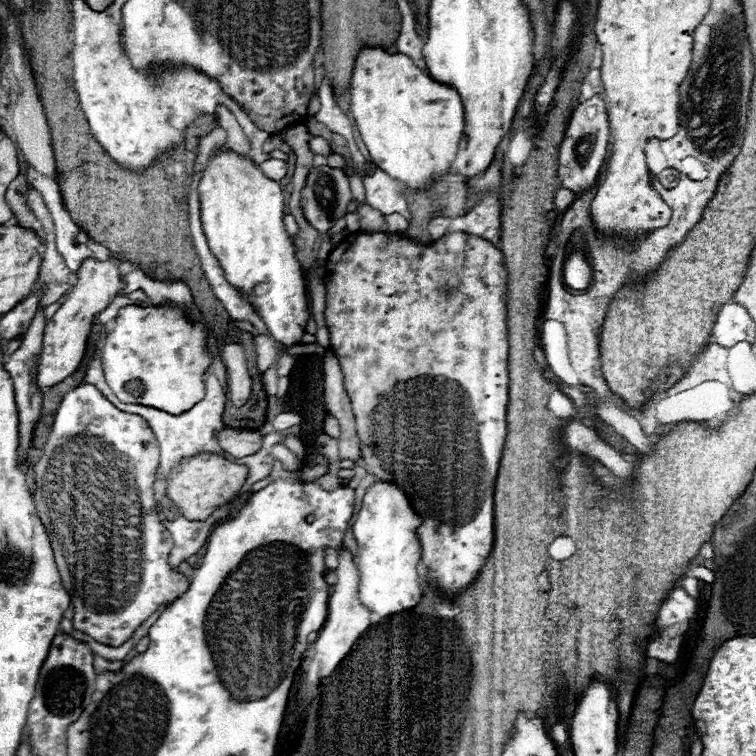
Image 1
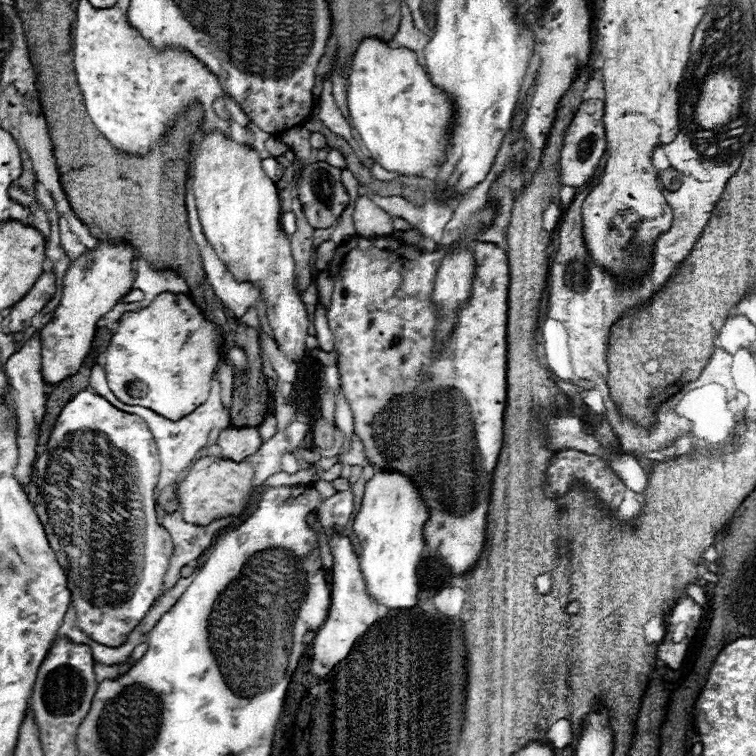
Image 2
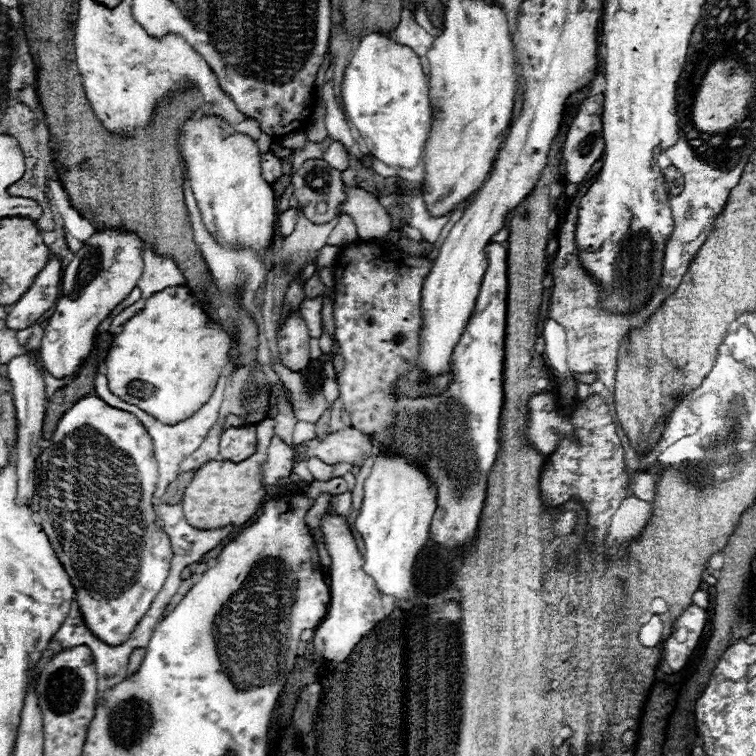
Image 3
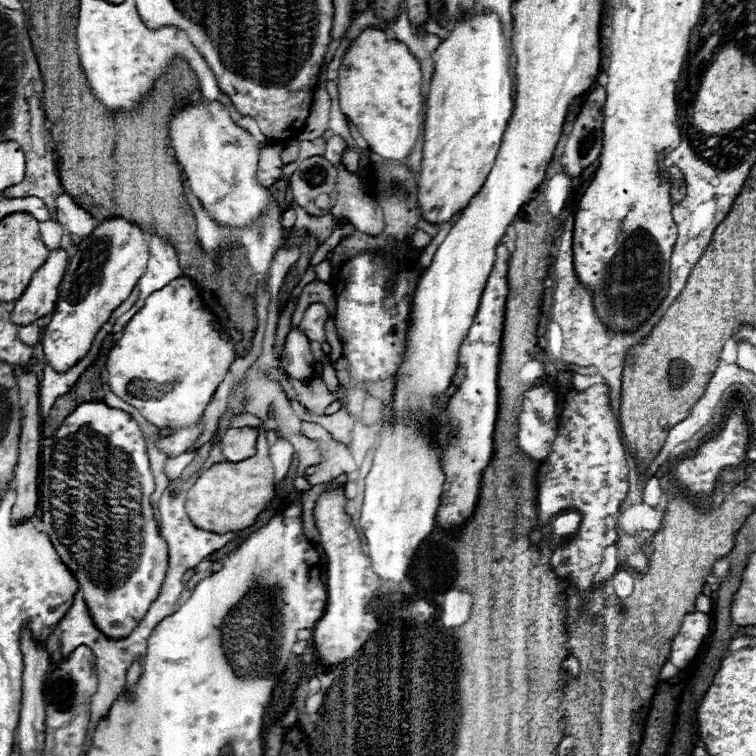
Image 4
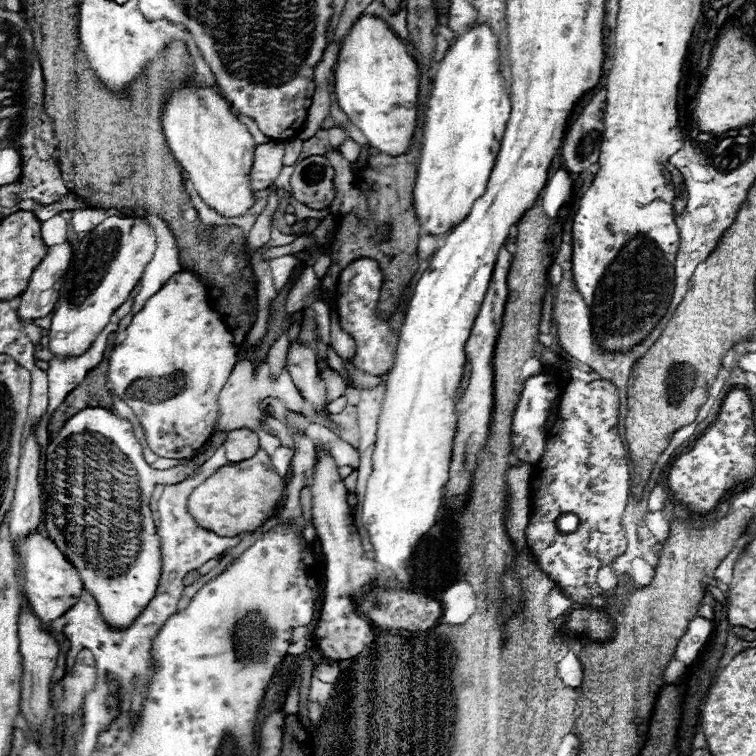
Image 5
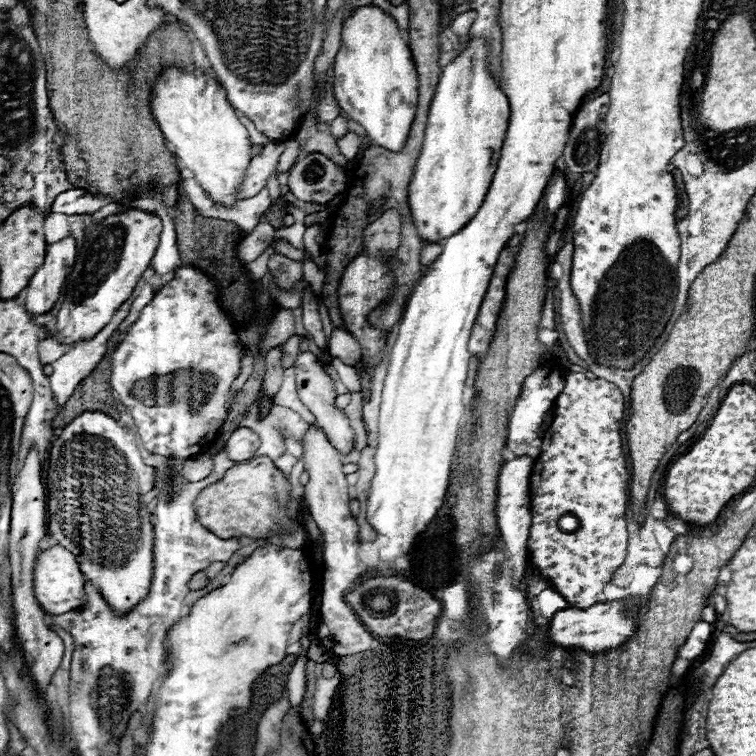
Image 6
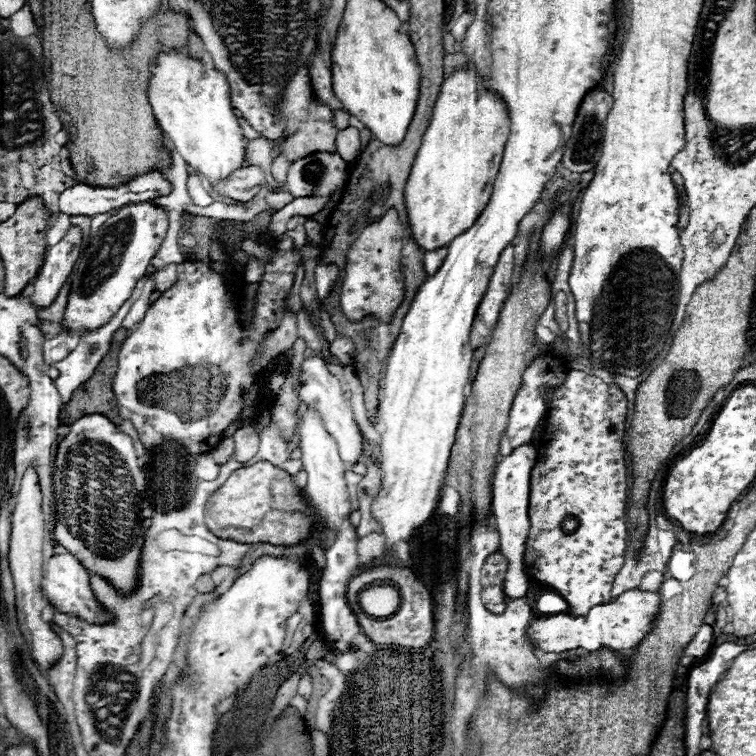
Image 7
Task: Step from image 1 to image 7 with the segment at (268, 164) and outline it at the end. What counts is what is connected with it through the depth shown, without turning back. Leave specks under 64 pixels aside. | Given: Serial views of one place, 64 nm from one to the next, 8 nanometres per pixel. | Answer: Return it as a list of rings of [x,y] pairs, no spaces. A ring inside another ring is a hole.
[[[252,164],[236,170],[226,182],[220,182],[216,194],[234,198],[238,202],[248,202],[258,194],[262,184],[264,184],[264,168]]]

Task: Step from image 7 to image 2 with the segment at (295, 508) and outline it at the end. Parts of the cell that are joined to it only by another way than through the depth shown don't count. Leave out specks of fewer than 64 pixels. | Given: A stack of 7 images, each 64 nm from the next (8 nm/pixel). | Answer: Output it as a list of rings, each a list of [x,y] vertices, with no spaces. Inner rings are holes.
[[[268,416],[268,418],[258,426],[258,432],[260,432],[260,436],[262,436],[262,442],[268,440],[268,438],[272,438],[274,432],[276,432],[276,418],[274,418],[274,416]],[[204,456],[196,460],[176,488],[176,498],[182,506],[182,514],[186,522],[204,526],[220,516],[244,514],[254,494],[252,478],[254,478],[254,468],[250,462],[232,462],[216,456]]]

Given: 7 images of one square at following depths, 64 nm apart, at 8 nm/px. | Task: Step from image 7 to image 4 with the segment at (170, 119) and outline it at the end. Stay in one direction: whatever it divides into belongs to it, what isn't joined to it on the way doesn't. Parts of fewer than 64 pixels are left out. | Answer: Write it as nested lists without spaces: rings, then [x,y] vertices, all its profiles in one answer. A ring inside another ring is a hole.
[[[198,100],[186,106],[174,116],[170,138],[192,192],[202,202],[206,214],[220,226],[242,230],[254,218],[270,212],[270,190],[256,182],[260,144],[232,122],[230,112],[220,102],[204,104]]]

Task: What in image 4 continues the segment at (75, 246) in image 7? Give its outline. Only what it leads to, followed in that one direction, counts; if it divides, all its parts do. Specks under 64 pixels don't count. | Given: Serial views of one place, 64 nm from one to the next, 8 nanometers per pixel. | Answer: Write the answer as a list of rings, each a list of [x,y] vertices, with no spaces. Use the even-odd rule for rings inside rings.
[[[60,248],[52,250],[48,260],[34,272],[24,294],[14,302],[10,322],[26,326],[52,312],[58,300],[58,286],[62,282],[66,266],[68,266],[66,252]]]

